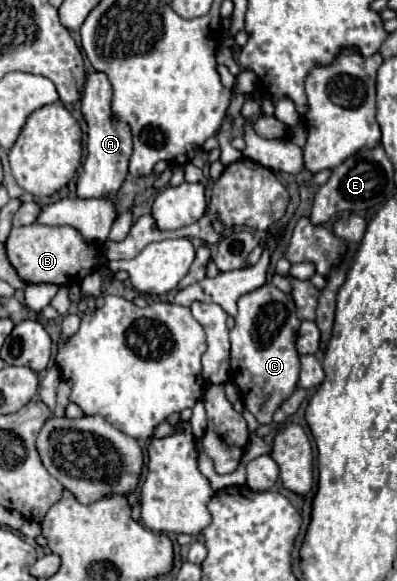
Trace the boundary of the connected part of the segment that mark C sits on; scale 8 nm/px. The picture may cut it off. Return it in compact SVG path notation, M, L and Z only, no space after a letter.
M265 284L239 298L239 314L231 330L231 380L239 386L245 408L259 424L271 424L275 410L295 390L299 380L295 332L299 326L293 298L273 284Z

